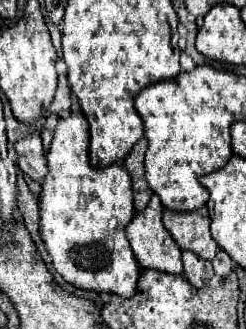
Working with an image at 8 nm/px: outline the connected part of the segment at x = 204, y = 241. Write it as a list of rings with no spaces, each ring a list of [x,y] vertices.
[[[207,207],[189,213],[175,213],[165,209],[163,211],[163,225],[173,235],[175,243],[183,251],[193,251],[195,255],[213,261],[217,253],[217,243],[209,233],[209,213]]]

